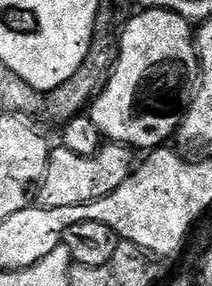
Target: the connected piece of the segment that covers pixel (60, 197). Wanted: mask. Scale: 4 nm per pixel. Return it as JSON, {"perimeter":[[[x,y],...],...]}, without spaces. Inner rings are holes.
{"perimeter":[[[114,142],[104,143],[103,147],[97,150],[97,154],[88,156],[73,154],[73,150],[62,146],[52,147],[45,178],[37,189],[38,207],[81,206],[113,194],[113,190],[117,190],[117,186],[121,186],[135,171],[137,167],[135,156],[136,153],[126,144]]]}

